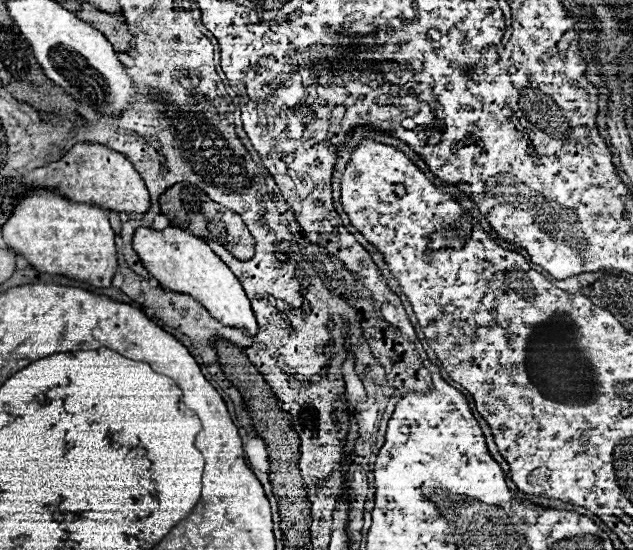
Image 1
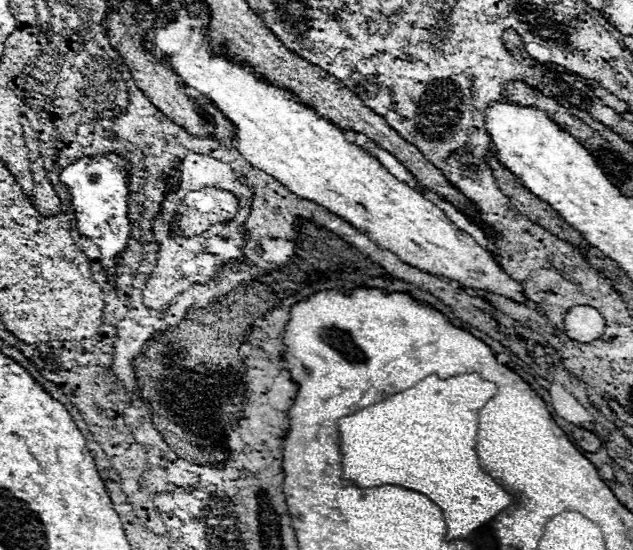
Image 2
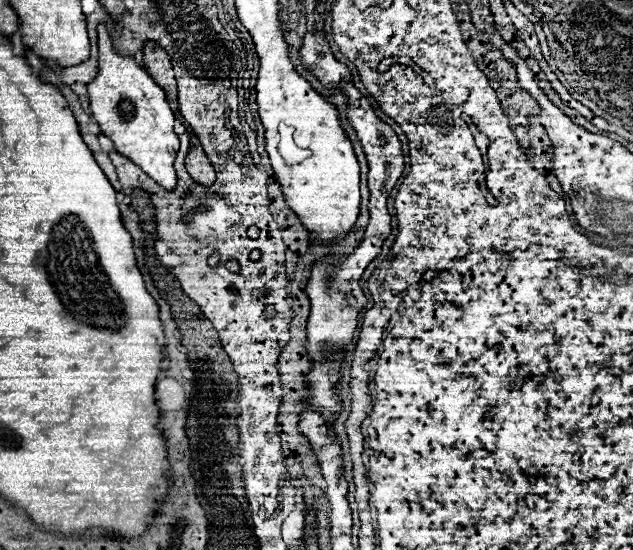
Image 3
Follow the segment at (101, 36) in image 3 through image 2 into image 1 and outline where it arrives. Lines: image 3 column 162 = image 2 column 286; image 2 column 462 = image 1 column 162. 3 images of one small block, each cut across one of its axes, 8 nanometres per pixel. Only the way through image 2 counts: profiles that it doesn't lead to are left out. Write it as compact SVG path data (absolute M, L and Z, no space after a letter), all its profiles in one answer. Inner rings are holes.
M168 226L162 232L156 232L152 228L138 228L132 244L144 268L160 282L162 288L192 296L220 324L230 328L242 328L248 336L256 336L258 324L250 308L248 296L244 294L234 272L210 250L210 246L202 238L196 238L190 232L174 226Z

